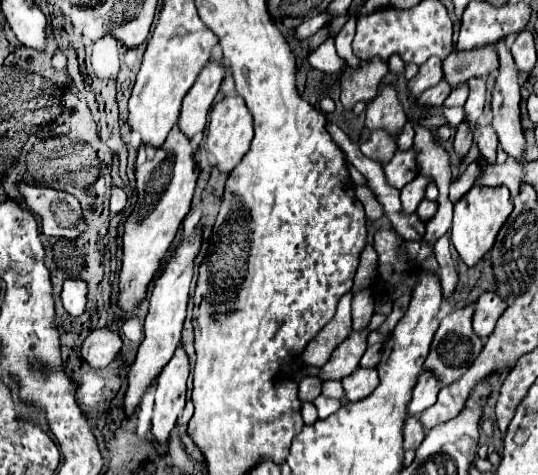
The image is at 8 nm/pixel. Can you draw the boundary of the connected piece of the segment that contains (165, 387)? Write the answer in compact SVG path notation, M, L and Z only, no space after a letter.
M179 347L173 359L161 369L157 377L157 395L153 411L153 435L157 443L167 443L171 429L187 399L187 379L189 379L189 357L183 347Z

